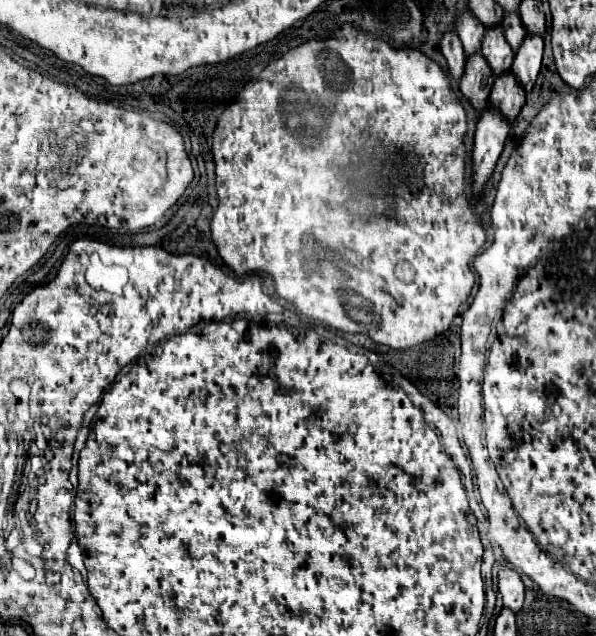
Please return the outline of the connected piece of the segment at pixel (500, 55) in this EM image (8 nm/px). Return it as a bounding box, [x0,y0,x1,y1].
[482,28,514,76]

